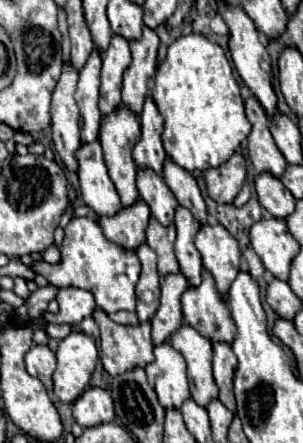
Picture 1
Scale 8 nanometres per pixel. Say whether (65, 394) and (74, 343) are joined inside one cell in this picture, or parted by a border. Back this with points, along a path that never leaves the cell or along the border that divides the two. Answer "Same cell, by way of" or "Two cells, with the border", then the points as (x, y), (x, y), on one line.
Same cell, by way of (63, 368), (66, 347)

